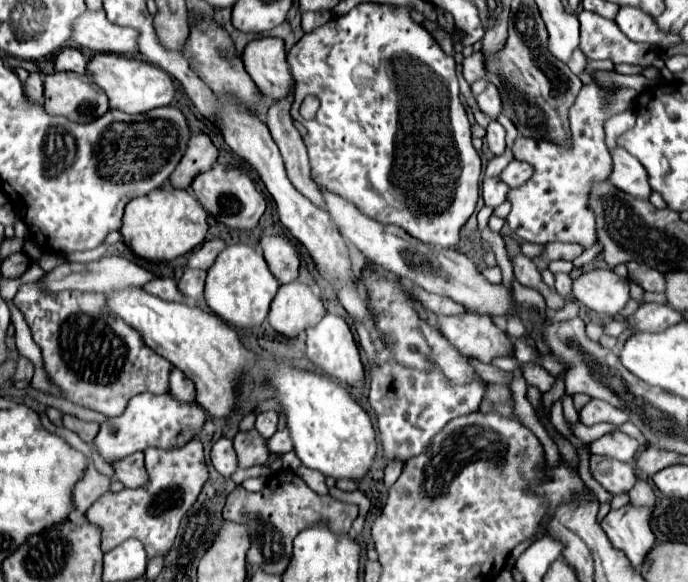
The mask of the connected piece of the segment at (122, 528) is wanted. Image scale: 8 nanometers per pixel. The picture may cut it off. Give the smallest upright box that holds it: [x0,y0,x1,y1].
[86,439,208,559]

